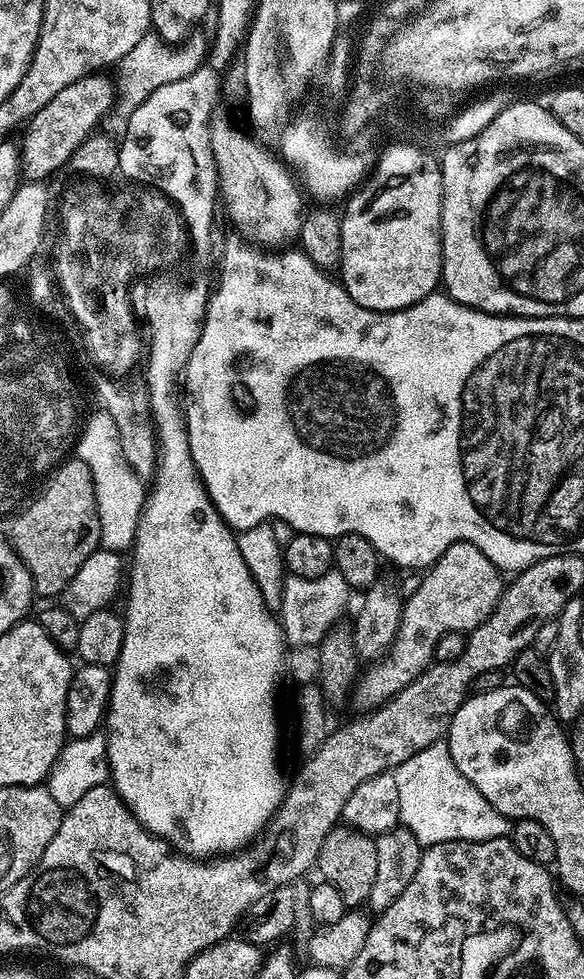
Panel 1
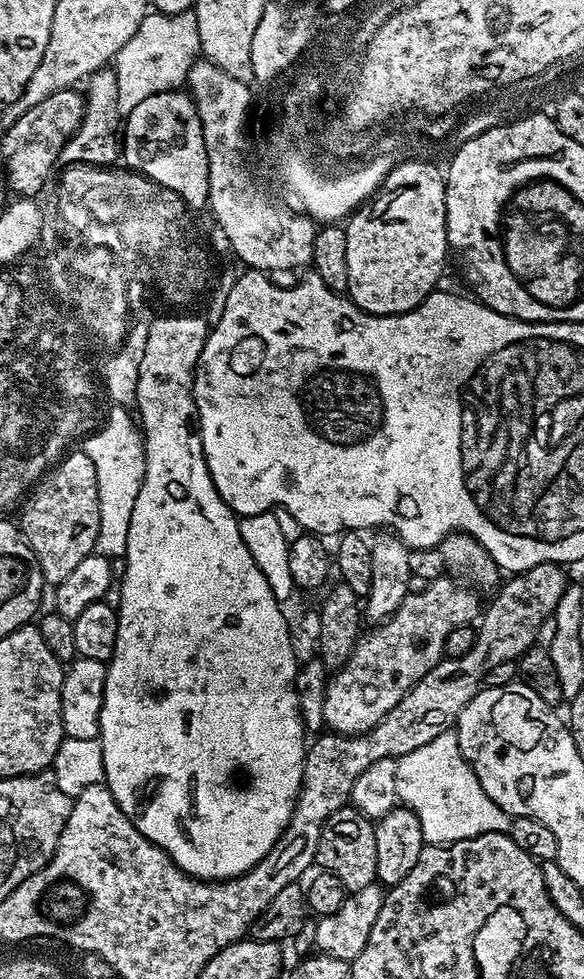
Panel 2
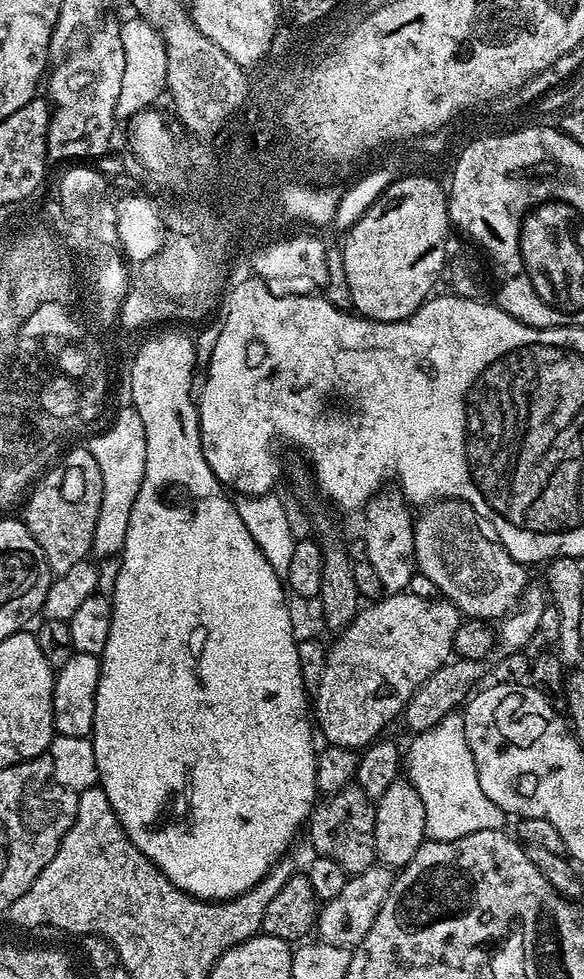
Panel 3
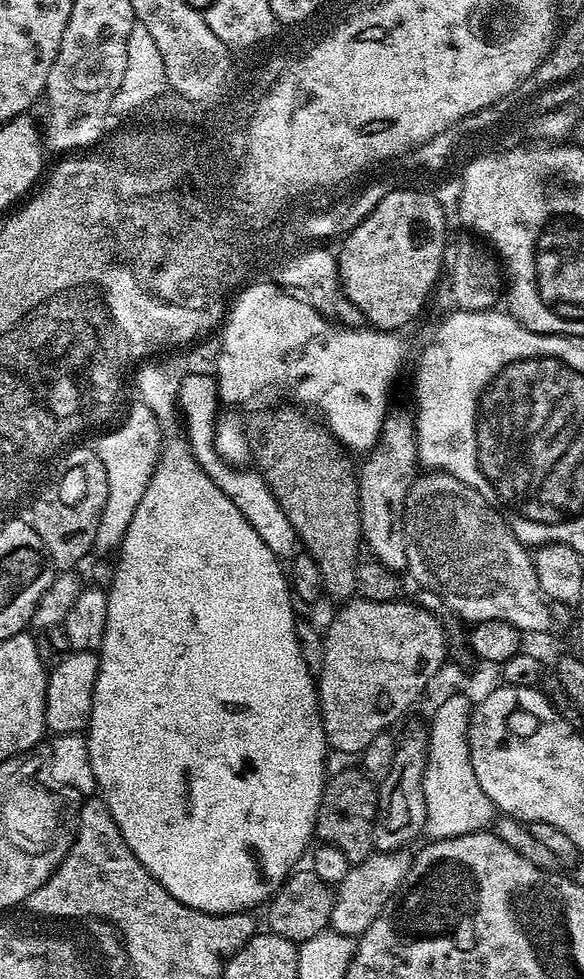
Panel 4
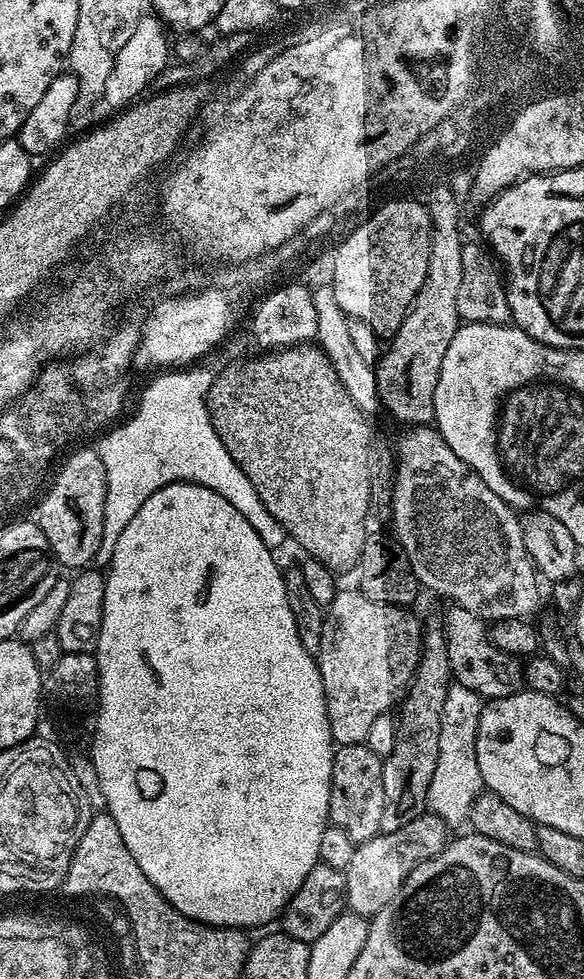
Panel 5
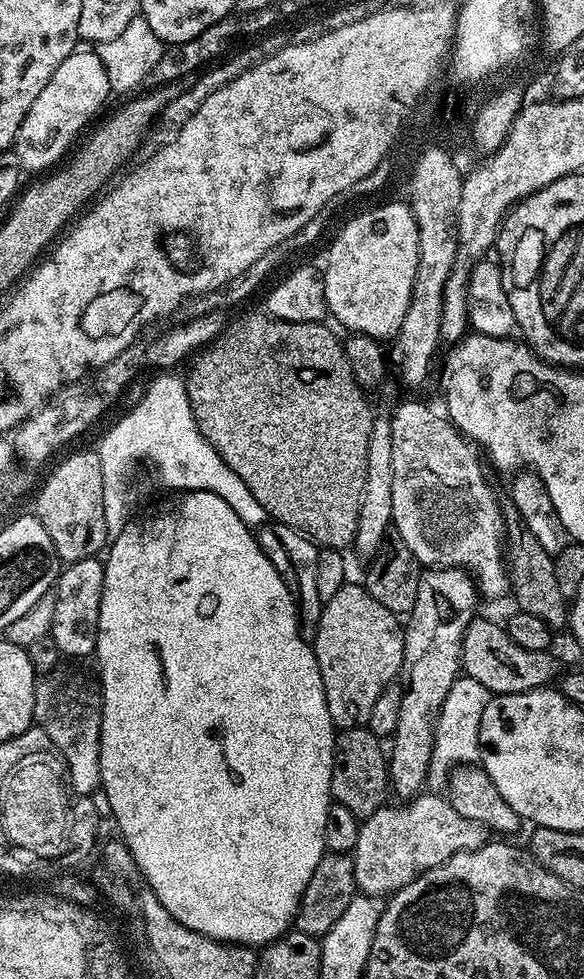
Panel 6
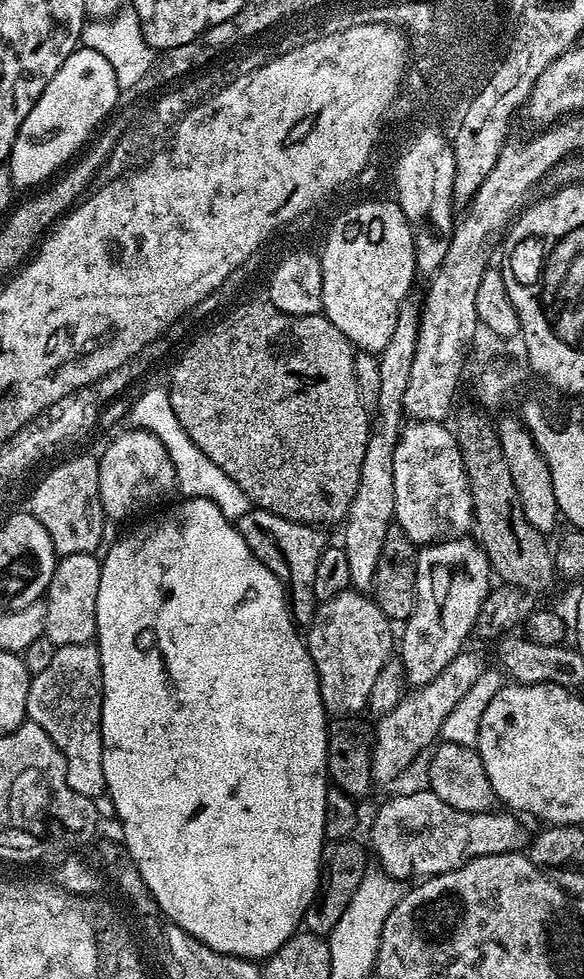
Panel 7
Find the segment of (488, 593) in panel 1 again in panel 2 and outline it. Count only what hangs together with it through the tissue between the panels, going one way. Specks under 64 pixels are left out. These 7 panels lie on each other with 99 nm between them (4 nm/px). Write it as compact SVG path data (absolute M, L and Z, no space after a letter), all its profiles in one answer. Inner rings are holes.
M443 575L437 580L433 579L421 592L408 595L389 620L368 630L372 632L365 631L357 639L347 662L331 673L324 695L324 722L335 735L361 736L363 732L378 726L378 722L382 722L382 718L386 718L386 714L390 714L390 710L402 702L405 694L445 659L444 647L446 638L450 638L450 630L463 624L472 624L481 615L480 596L467 583L451 575Z

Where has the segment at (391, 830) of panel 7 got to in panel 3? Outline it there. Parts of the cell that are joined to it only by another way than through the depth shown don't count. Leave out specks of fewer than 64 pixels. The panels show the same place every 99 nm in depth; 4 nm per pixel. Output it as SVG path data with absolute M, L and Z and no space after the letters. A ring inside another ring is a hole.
M375 862L368 869L362 870L356 875L349 875L342 890L334 898L323 901L322 907L319 909L315 926L319 943L342 946L349 950L360 945L362 938L366 938L366 934L370 934L370 926L374 926L374 922L382 910L382 902L386 902L386 898L390 894L393 879L393 869L379 862Z

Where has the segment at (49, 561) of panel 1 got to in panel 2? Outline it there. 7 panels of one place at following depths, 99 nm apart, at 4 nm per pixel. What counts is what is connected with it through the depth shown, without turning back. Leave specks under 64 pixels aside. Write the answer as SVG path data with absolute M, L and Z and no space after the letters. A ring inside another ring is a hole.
M74 451L64 468L45 484L32 510L21 516L21 533L40 563L45 585L60 584L62 578L67 578L78 567L82 558L93 555L96 550L98 474L94 474L94 462L90 462L84 451Z

